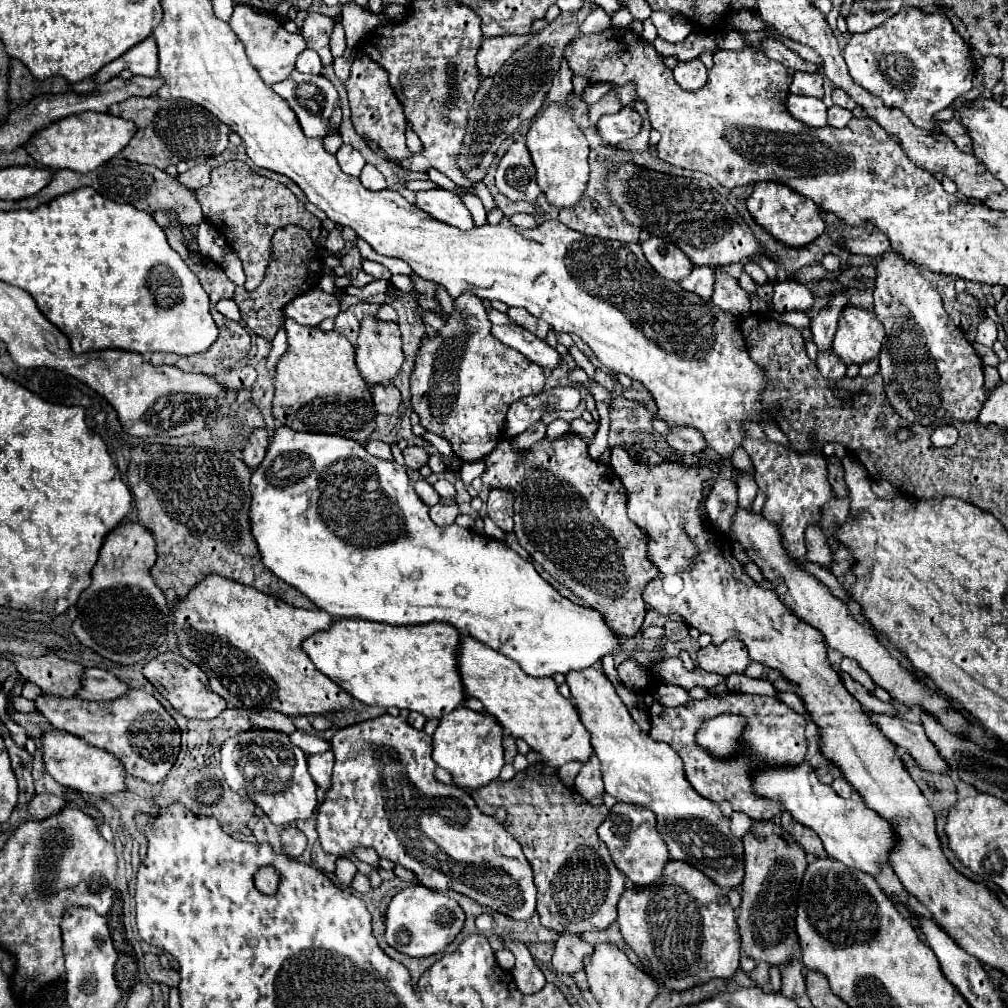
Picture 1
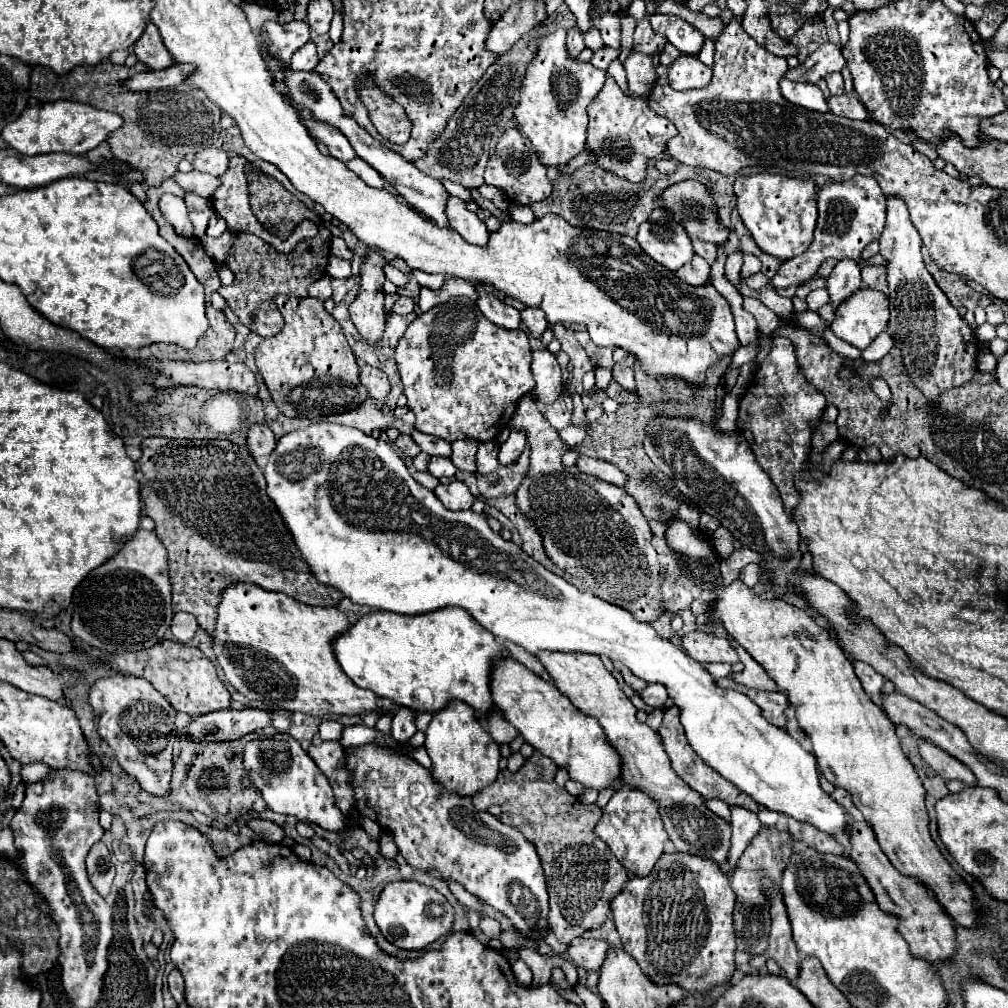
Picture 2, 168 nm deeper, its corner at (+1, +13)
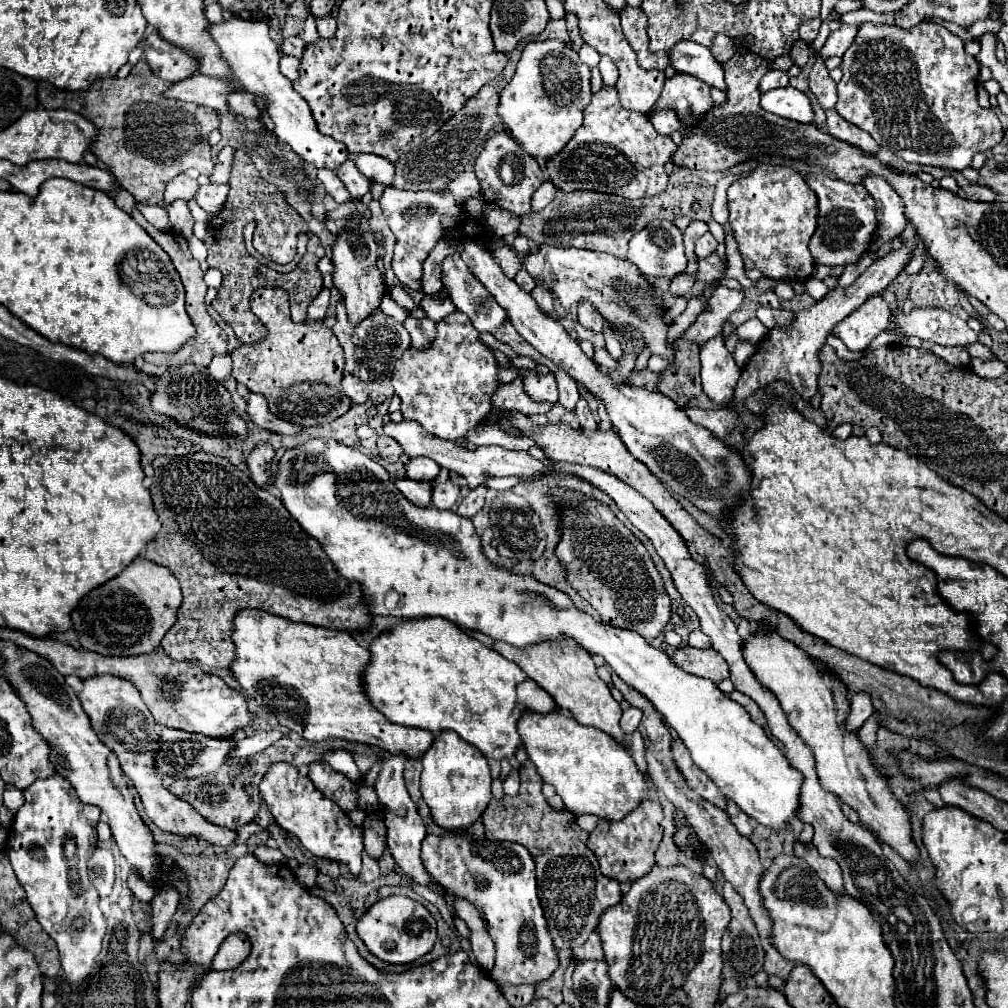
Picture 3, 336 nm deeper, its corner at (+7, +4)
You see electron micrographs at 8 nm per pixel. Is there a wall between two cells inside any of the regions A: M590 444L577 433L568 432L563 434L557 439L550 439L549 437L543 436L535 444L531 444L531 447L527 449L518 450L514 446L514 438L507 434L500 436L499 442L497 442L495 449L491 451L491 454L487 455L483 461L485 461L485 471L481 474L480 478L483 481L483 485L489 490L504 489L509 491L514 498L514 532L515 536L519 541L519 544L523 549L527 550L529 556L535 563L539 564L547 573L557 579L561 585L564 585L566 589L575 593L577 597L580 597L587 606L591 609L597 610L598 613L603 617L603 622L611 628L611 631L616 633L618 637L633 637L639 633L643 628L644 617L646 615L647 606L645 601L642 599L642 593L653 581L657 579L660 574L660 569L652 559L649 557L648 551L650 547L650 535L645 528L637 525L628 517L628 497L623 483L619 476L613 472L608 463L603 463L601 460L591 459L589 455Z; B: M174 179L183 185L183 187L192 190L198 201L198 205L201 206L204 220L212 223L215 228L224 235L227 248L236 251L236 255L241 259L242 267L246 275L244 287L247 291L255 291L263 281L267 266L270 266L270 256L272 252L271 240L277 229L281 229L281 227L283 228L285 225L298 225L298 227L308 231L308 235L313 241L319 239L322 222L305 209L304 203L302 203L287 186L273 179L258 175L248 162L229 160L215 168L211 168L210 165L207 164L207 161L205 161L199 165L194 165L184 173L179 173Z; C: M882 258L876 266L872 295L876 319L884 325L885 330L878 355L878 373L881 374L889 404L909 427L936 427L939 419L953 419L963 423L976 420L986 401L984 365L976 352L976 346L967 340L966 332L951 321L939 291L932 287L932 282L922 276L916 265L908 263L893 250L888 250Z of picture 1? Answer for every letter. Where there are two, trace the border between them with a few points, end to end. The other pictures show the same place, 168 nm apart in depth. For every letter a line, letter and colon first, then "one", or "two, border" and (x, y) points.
A: one
B: two, border (212, 168), (209, 171), (209, 181), (203, 186), (192, 190)
C: one

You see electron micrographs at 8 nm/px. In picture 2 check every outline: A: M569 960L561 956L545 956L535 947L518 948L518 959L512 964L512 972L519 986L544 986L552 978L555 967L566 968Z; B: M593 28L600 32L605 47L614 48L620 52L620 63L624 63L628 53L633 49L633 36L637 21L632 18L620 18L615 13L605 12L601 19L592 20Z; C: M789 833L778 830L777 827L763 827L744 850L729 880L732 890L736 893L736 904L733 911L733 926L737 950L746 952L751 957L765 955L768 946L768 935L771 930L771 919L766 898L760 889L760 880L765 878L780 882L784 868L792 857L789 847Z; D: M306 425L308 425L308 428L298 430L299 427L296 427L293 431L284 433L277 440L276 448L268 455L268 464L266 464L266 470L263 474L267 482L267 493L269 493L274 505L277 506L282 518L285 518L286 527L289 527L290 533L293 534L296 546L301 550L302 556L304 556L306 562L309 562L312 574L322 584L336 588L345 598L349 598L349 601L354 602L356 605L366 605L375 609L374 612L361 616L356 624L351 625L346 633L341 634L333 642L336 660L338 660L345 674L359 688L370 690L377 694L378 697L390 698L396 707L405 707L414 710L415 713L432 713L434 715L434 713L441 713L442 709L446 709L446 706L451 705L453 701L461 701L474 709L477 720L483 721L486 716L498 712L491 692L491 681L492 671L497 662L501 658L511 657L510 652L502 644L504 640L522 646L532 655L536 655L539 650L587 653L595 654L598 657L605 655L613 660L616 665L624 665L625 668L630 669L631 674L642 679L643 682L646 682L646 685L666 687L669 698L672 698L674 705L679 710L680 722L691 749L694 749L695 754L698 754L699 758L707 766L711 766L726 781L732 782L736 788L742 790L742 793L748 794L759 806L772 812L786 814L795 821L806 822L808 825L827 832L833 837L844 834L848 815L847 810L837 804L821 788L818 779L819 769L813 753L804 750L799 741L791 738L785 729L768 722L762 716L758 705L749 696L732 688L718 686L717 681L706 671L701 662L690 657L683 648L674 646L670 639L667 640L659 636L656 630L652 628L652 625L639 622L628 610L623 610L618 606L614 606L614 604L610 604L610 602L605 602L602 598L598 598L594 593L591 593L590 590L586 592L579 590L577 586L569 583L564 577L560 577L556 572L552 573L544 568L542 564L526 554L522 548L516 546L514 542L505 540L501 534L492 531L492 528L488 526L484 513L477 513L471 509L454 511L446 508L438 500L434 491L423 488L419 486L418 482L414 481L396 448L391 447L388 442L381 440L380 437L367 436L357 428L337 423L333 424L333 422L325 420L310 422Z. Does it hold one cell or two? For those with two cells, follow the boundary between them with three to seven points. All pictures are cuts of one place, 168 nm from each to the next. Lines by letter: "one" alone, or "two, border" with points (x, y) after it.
A: two, border (518, 959), (520, 958), (531, 971), (532, 985)
B: two, border (621, 21), (621, 45), (619, 51)
C: one
D: two, border (375, 611), (386, 610), (403, 614), (416, 614), (446, 606), (463, 607), (501, 643)

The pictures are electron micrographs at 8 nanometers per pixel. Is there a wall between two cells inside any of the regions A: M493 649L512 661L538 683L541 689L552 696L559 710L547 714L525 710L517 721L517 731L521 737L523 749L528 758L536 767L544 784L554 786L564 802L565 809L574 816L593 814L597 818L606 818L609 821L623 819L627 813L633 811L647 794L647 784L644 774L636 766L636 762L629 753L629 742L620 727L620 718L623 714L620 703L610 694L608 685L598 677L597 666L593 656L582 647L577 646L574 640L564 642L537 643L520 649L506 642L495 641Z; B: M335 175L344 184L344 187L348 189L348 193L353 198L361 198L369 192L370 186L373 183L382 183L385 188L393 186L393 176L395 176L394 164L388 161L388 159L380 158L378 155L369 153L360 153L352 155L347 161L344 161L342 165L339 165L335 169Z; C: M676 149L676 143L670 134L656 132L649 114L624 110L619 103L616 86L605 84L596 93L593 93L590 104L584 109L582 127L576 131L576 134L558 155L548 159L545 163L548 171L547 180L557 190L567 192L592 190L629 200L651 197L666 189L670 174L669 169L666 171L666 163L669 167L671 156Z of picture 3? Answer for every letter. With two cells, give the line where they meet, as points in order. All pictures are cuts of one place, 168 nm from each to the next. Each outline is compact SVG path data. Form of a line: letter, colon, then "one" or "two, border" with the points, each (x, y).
A: two, border (559, 710), (570, 714), (581, 724), (595, 726), (604, 730), (627, 749)
B: two, border (352, 156), (355, 167), (372, 183)
C: one

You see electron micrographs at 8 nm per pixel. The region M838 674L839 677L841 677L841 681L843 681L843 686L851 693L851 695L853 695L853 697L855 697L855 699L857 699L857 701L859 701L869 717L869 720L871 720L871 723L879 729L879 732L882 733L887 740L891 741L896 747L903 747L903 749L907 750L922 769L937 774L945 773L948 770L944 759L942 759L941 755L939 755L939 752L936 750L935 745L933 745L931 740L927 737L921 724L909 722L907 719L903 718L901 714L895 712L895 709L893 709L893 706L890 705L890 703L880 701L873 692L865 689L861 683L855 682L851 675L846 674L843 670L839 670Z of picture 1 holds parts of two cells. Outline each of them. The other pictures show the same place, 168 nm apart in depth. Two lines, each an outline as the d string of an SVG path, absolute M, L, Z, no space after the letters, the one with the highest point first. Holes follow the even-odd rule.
M843 670L838 671L841 681L843 681L843 686L859 701L863 706L864 710L868 710L879 714L896 714L895 709L890 703L884 703L880 701L873 692L865 689L861 683L857 683L852 679L851 675L846 674Z
M865 713L879 732L896 747L903 747L917 761L920 768L934 773L945 773L948 768L935 745L927 737L923 726L909 722L901 714Z

